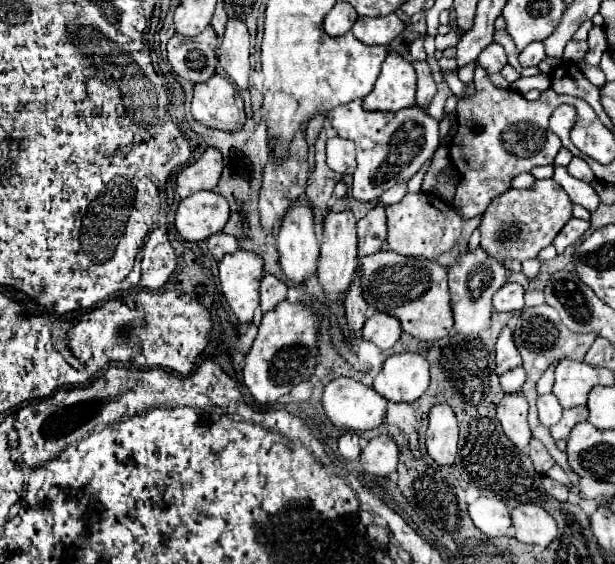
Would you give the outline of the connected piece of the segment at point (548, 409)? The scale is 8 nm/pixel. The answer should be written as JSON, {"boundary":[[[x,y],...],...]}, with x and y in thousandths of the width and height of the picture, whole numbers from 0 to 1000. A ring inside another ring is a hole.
{"boundary":[[[899,699],[876,702],[873,723],[876,723],[876,745],[886,759],[896,759],[899,752],[906,752],[906,745],[912,745],[912,727],[915,723],[909,720],[909,709]]]}

